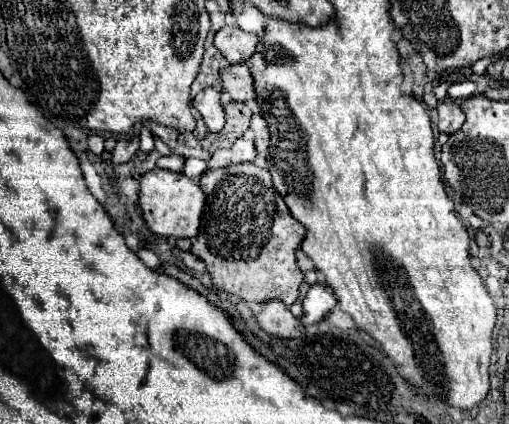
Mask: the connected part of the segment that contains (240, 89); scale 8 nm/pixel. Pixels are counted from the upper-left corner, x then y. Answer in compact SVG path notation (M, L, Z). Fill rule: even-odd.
M246 62L222 68L218 80L220 80L222 92L230 94L230 98L236 102L256 98L254 88L252 88L252 74L250 74L250 68Z

